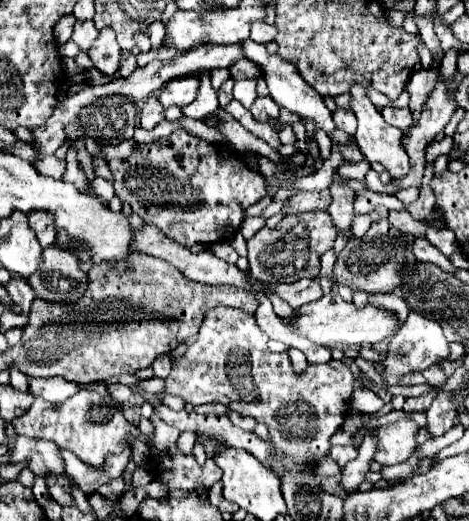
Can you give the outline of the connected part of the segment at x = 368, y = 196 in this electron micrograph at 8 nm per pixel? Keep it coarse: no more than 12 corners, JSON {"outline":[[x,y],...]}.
{"outline":[[358,191],[354,213],[372,213],[376,207],[402,211],[406,205],[394,195]]}

